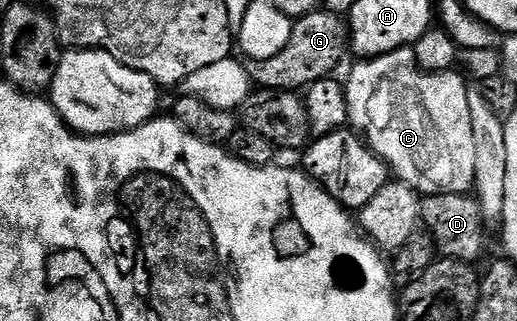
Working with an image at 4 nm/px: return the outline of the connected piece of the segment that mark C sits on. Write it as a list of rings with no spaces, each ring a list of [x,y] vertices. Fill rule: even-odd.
[[[412,48],[392,50],[389,54],[380,54],[377,58],[361,60],[356,63],[358,66],[349,74],[349,82],[344,83],[345,95],[347,96],[347,108],[349,109],[348,125],[356,133],[362,135],[369,147],[375,151],[385,165],[389,167],[392,177],[399,182],[406,182],[411,189],[418,192],[432,192],[434,194],[467,194],[473,189],[475,180],[475,140],[471,133],[471,107],[467,105],[467,82],[457,75],[457,72],[448,70],[432,74],[427,72],[417,63],[417,57]]]

